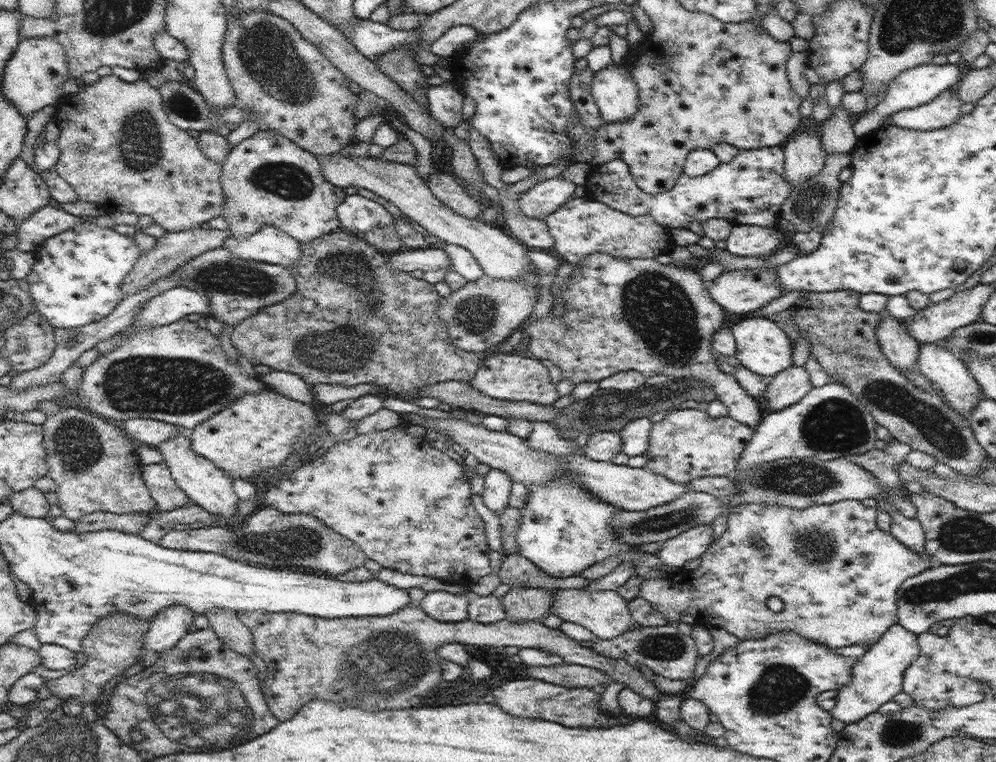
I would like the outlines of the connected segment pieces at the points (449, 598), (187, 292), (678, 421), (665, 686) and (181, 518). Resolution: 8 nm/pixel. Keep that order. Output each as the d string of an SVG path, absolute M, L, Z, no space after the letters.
M435 590L425 594L417 604L437 622L463 622L469 618L469 602L471 596L467 592L449 594L445 590Z
M175 286L153 296L153 300L139 312L133 326L167 326L191 314L199 314L203 318L211 316L209 298L187 286Z
M671 410L661 422L653 422L645 450L645 470L663 474L675 484L689 484L699 476L731 476L755 430L733 418L709 418L701 410Z
M709 628L709 638L711 638L711 642L713 642L713 650L711 650L707 656L697 658L693 678L689 678L689 680L667 680L667 678L655 676L655 678L653 678L653 686L657 688L657 692L661 692L661 694L671 694L671 696L673 696L673 694L683 692L685 688L691 688L691 684L693 684L695 680L699 680L701 676L705 676L705 668L709 666L709 662L711 662L715 656L719 656L721 652L725 652L725 650L729 650L729 648L735 648L737 642L739 642L737 636L729 634L729 632L723 630L723 628Z
M187 504L185 508L177 508L177 510L169 510L169 512L153 512L151 518L153 518L151 524L145 526L145 530L141 532L141 536L157 544L169 530L173 530L175 524L205 522L205 524L213 526L213 522L217 522L221 516L211 514L211 512L203 510L201 506L195 506L195 504L189 506Z

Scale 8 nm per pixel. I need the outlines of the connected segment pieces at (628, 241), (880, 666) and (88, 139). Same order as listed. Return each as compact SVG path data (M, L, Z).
M573 198L557 208L553 214L545 218L549 236L553 238L553 248L565 262L577 266L585 256L603 252L613 258L657 258L669 256L669 250L675 246L669 240L669 230L655 224L649 216L629 218L601 202L593 202L589 198Z
M893 624L859 660L851 664L851 682L839 690L837 704L833 706L831 716L847 726L853 722L857 724L865 716L877 712L881 704L889 702L897 692L903 692L903 672L917 658L919 658L917 636L905 630L901 624Z
M111 74L111 76L103 76L99 78L97 84L93 86L85 86L83 92L79 94L71 94L71 96L63 96L63 100L57 104L59 108L59 114L57 114L57 126L61 130L61 136L55 140L61 148L61 160L57 164L57 172L63 180L67 180L75 192L79 192L79 200L81 202L89 202L89 204L95 204L99 206L105 214L113 214L113 212L119 212L119 214L135 214L137 218L139 216L149 216L155 224L159 224L167 234L171 232L183 232L183 230L197 230L203 222L207 224L209 220L213 218L219 218L221 212L223 212L223 190L221 190L221 166L217 166L217 162L213 162L211 158L207 158L201 148L199 148L199 142L197 138L191 138L187 134L187 130L181 130L177 124L173 124L163 108L163 98L159 94L157 88L153 88L145 78L139 78L137 82L125 82L121 80L119 76Z

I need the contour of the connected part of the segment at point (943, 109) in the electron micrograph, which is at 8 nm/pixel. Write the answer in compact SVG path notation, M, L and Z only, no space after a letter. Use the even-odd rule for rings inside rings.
M955 88L941 92L937 98L931 102L909 108L909 110L899 110L891 118L891 126L907 128L907 130L941 130L945 126L951 126L957 122L961 116L963 102L957 98Z

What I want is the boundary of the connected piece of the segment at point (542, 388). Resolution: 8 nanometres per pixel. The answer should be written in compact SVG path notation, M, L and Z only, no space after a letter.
M511 352L483 358L475 376L469 380L469 384L485 396L499 398L499 400L511 400L511 402L527 400L527 402L537 402L537 404L553 404L555 400L561 398L557 392L557 384L551 382L549 370L541 364L541 360L513 356Z

